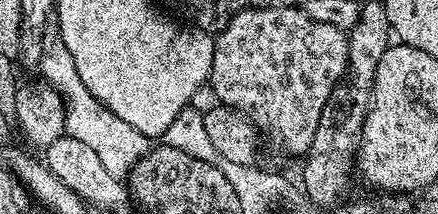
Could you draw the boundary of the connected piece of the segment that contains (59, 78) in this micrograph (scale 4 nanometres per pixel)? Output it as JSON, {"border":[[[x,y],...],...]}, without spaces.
{"border":[[[55,19],[49,20],[48,26],[43,29],[42,59],[39,60],[37,68],[39,72],[41,71],[43,75],[41,78],[45,84],[58,91],[60,98],[63,99],[65,134],[92,148],[106,171],[119,177],[127,176],[138,157],[143,157],[147,153],[148,138],[94,99],[78,75],[70,51],[62,43],[60,24]]]}

